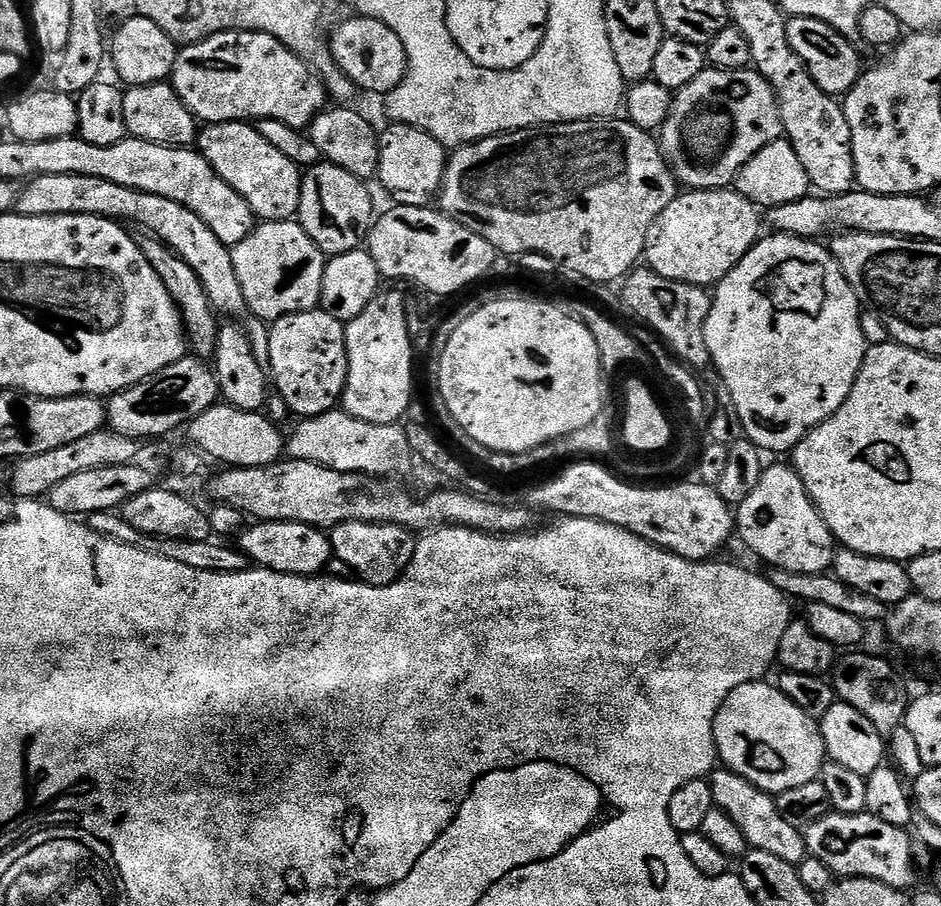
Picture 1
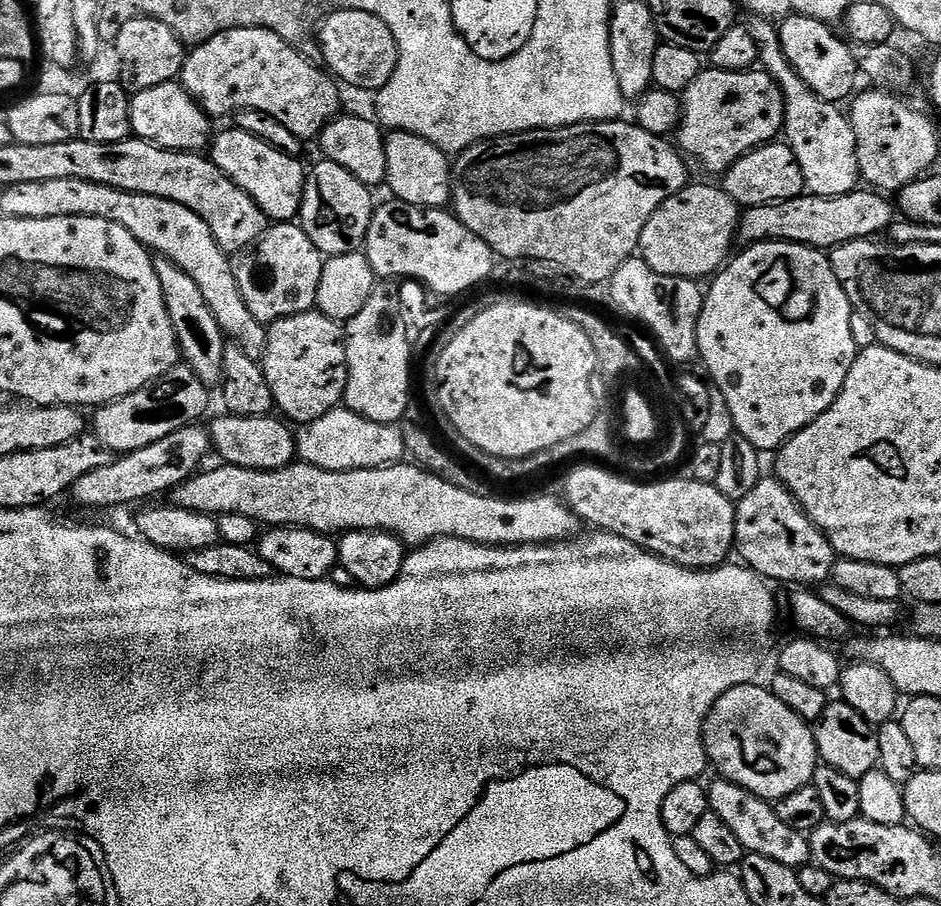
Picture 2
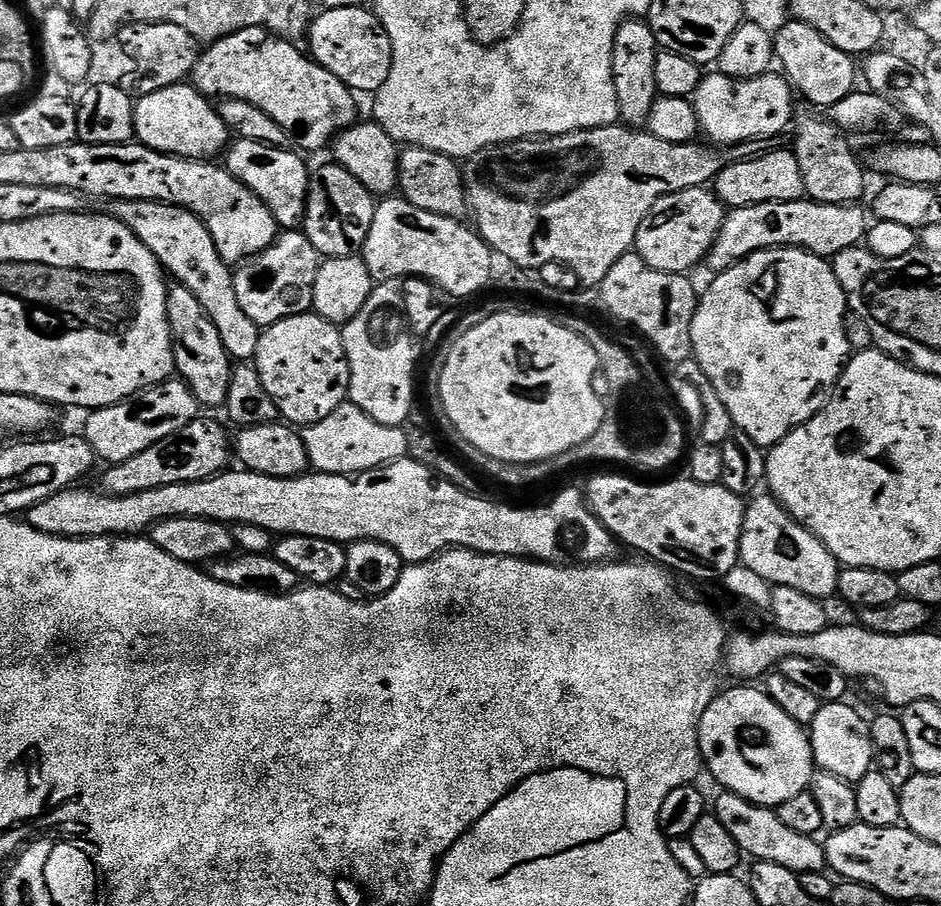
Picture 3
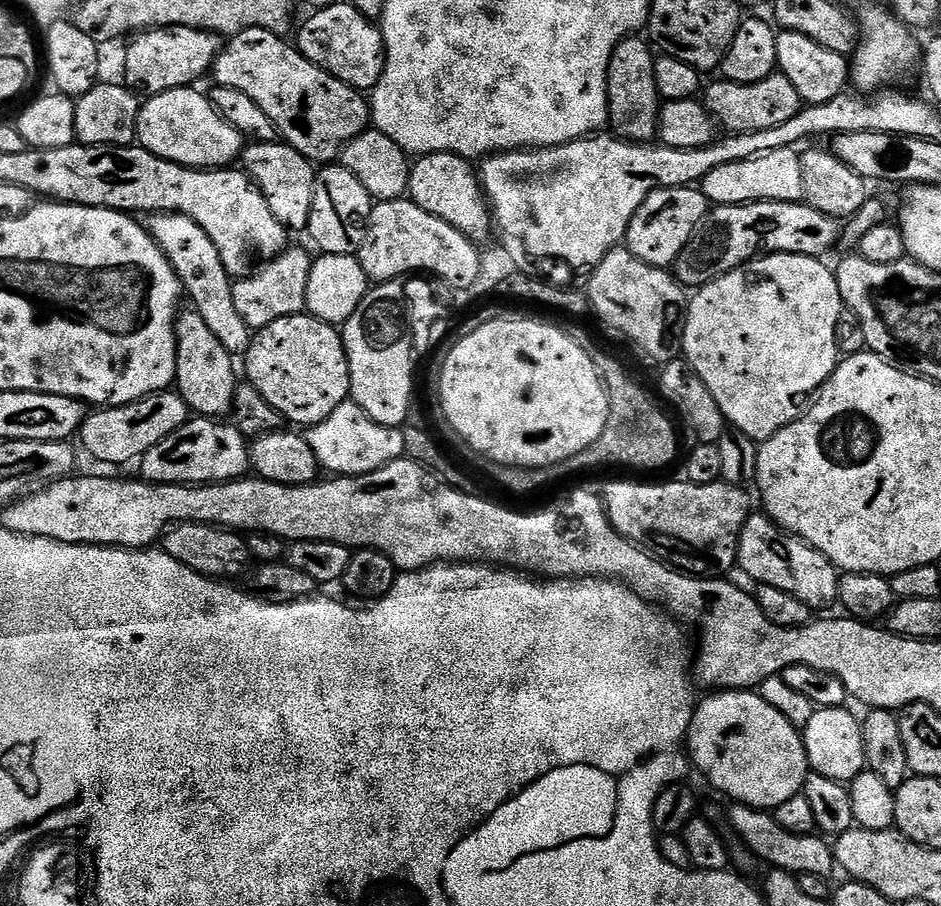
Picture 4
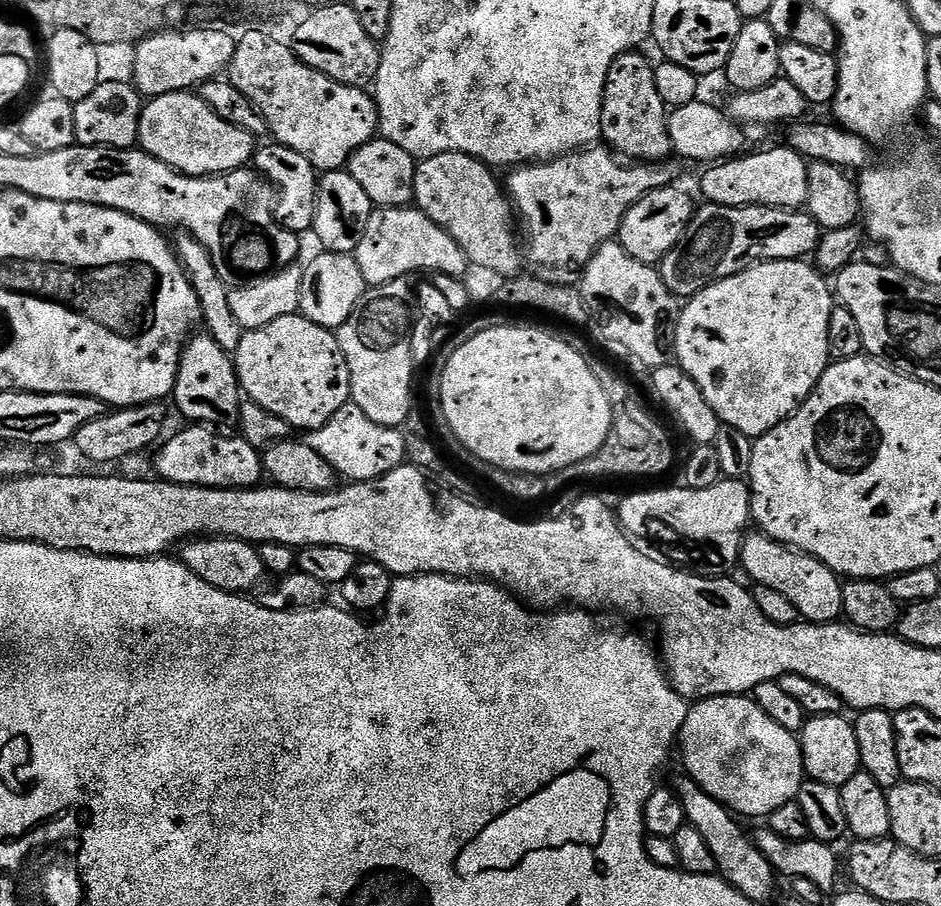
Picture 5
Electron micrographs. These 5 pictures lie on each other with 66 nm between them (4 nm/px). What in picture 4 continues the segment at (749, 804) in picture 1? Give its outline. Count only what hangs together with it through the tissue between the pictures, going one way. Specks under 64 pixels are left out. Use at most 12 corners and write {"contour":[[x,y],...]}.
{"contour":[[733,803],[728,820],[746,847],[793,876],[834,872],[823,835],[799,836],[775,815]]}

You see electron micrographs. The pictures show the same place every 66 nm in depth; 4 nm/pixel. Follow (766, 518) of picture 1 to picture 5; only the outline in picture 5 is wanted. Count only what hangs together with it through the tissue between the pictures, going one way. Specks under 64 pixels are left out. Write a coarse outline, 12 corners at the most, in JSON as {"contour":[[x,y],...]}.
{"contour":[[756,530],[740,564],[801,621],[844,616],[841,577]]}

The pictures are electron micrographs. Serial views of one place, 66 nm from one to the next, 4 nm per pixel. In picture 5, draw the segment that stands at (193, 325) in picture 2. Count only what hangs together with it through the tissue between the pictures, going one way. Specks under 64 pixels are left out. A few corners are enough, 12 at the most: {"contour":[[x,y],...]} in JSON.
{"contour":[[214,338],[184,345],[171,394],[192,426],[232,430],[242,393]]}

